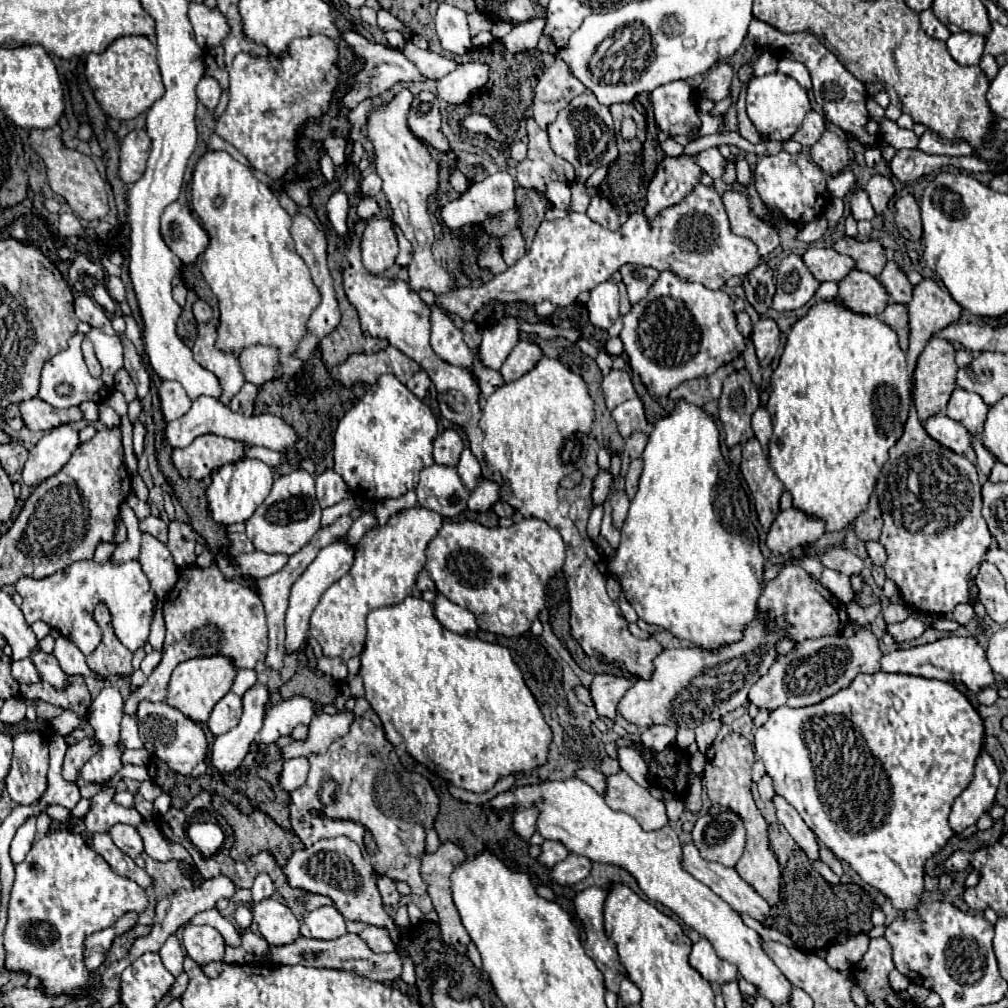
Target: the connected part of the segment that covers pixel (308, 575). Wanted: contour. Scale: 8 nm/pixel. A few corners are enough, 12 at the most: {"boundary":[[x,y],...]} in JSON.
{"boundary":[[331,543],[291,587],[287,651],[307,637],[321,595],[353,565],[353,547]]}

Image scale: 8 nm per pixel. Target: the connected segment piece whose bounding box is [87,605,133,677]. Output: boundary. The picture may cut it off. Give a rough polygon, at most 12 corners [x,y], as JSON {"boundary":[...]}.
{"boundary":[[105,605],[95,609],[103,641],[87,657],[97,677],[131,675],[133,653],[111,627]]}

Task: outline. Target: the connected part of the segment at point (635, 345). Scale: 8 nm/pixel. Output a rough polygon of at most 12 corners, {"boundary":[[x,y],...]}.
{"boundary":[[663,271],[623,315],[657,397],[743,353],[725,291]]}

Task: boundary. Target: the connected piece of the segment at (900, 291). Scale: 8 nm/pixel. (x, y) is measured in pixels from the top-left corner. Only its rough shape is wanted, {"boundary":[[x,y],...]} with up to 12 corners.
{"boundary":[[893,261],[879,281],[895,303],[911,301],[911,283]]}

